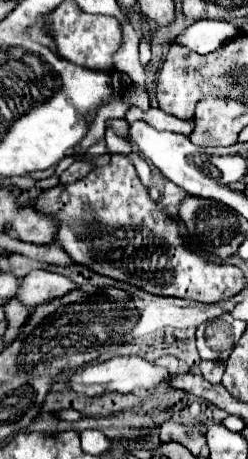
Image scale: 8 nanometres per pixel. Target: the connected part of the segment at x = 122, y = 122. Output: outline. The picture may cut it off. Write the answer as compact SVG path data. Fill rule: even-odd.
M125 118L121 119L108 119L106 121L106 127L112 128L112 130L119 136L127 136L129 131L129 124Z

